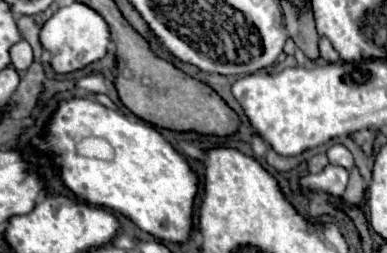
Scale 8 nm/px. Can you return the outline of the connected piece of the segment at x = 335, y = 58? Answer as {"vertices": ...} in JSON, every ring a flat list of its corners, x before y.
{"vertices":[[326,36,320,38,320,58,326,60,326,62,340,62,338,52,332,48,332,44,330,44,330,40]]}

